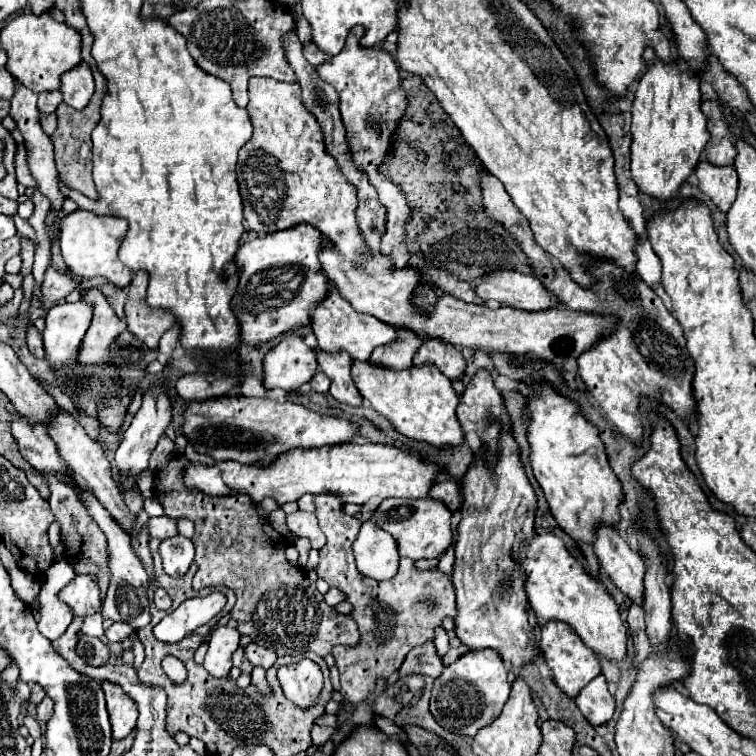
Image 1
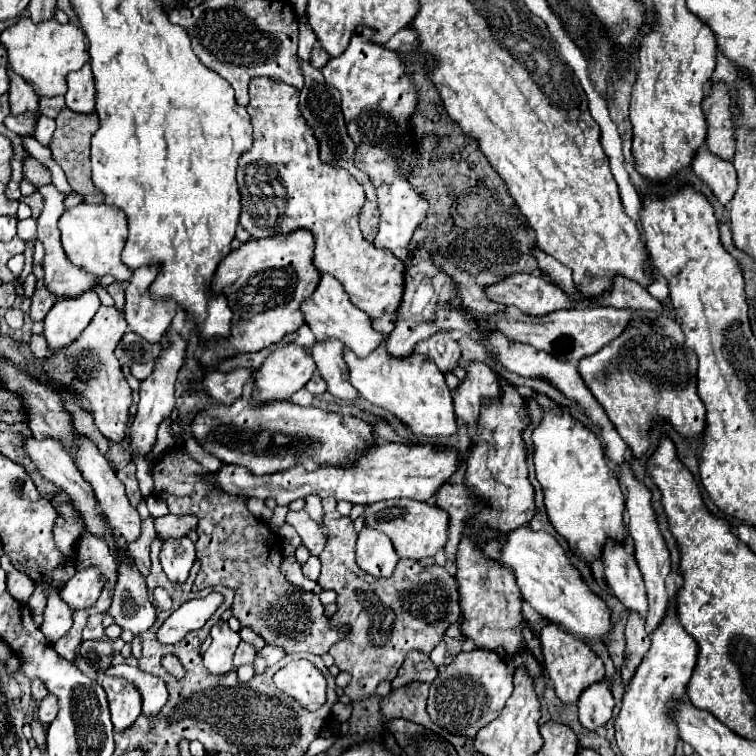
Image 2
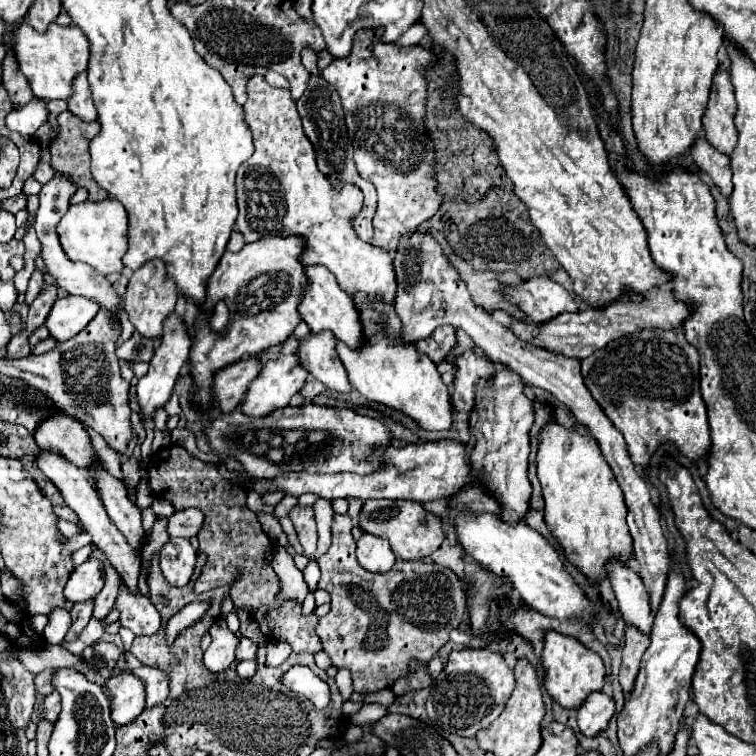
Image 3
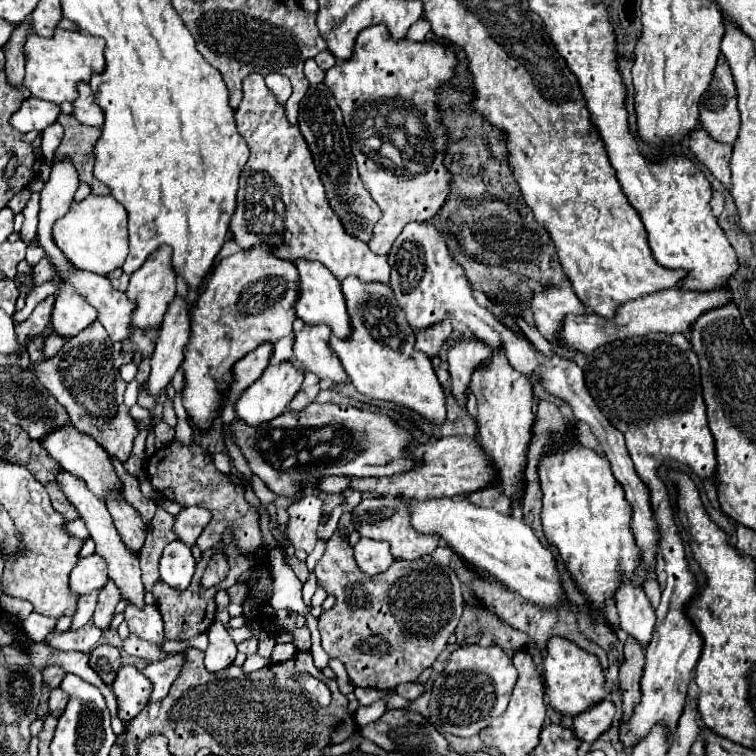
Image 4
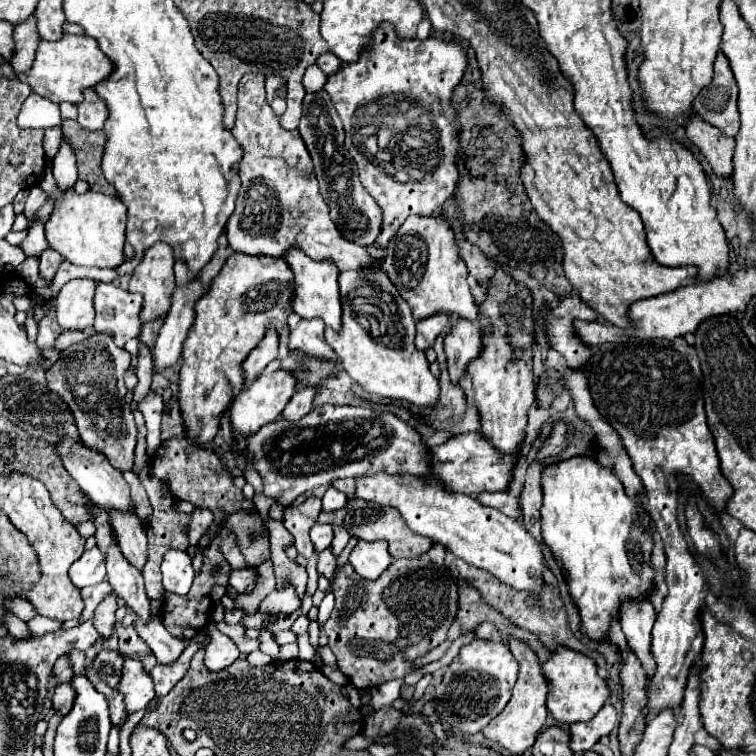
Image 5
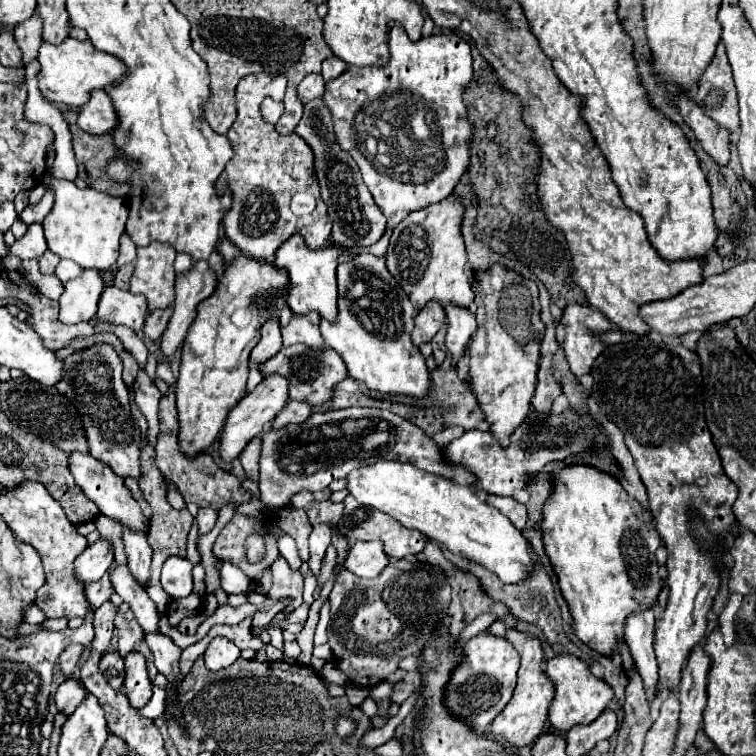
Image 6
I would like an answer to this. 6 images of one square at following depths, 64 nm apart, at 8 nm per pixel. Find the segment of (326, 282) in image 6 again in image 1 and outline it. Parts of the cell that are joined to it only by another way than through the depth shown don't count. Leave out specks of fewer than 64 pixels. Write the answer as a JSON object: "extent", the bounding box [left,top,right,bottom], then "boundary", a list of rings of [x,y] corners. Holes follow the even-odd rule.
{"extent":[310,280,396,360],"boundary":[[[328,280],[328,292],[322,304],[318,304],[312,312],[310,312],[310,324],[312,324],[312,332],[318,338],[318,346],[326,352],[338,352],[338,350],[346,350],[352,358],[356,360],[364,360],[364,356],[370,356],[372,350],[376,346],[384,346],[388,342],[392,342],[396,338],[396,330],[380,320],[376,320],[370,314],[362,314],[356,312],[350,302],[346,302],[340,294],[338,288],[334,286],[332,280]]]}

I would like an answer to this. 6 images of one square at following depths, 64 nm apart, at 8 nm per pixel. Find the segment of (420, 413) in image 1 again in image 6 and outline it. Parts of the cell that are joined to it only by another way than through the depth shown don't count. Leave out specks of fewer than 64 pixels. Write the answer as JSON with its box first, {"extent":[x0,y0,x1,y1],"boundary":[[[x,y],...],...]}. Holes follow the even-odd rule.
{"extent":[320,254,430,398],"boundary":[[[356,254],[350,262],[340,262],[336,268],[338,278],[338,318],[334,322],[326,322],[320,318],[320,334],[324,342],[334,348],[348,366],[348,374],[366,384],[370,390],[378,390],[382,394],[406,394],[422,398],[428,394],[430,376],[420,350],[412,344],[410,332],[414,328],[414,304],[406,298],[402,286],[396,284],[396,278],[386,270],[386,260],[374,254]]]}

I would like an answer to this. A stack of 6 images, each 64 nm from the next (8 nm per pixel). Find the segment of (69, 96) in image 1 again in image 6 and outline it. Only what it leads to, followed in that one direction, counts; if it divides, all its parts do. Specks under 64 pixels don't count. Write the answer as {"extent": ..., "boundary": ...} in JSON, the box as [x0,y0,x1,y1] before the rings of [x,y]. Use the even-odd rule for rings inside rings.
{"extent":[78,90,118,136],"boundary":[[[94,90],[90,96],[90,102],[82,106],[82,112],[78,116],[78,126],[94,136],[102,134],[114,134],[118,126],[118,114],[114,114],[114,106],[110,102],[110,96],[104,90]]]}

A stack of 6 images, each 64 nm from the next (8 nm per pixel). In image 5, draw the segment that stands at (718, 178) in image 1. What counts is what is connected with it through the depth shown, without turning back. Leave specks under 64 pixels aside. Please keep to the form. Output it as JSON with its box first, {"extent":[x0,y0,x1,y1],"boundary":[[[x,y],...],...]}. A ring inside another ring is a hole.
{"extent":[684,114,734,176],"boundary":[[[690,114],[690,118],[686,118],[684,128],[692,144],[706,156],[714,172],[720,176],[730,176],[732,156],[734,156],[734,138],[726,138],[722,132],[714,130],[714,126],[698,118],[698,114]]]}

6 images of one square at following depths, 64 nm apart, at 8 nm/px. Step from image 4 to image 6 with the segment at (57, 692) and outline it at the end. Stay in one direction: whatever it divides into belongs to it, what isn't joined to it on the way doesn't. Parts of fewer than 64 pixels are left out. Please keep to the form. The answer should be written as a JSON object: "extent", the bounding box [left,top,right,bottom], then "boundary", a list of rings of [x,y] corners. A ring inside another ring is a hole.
{"extent":[56,678,88,716],"boundary":[[[70,678],[70,680],[62,682],[56,692],[56,708],[62,714],[70,716],[86,700],[86,694],[88,692],[86,692],[84,684],[80,684],[78,678]]]}

